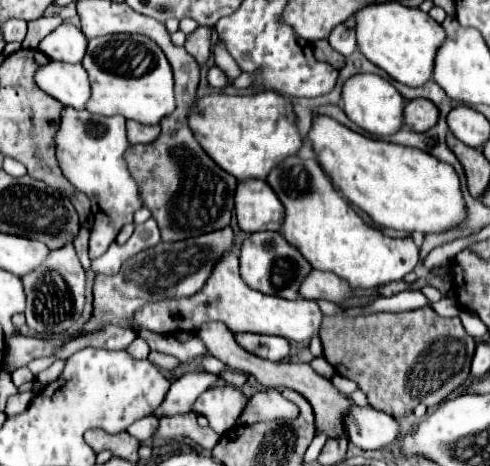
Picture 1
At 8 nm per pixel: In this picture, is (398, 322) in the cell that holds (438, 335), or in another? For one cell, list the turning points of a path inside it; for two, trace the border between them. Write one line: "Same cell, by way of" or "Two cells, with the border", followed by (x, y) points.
Same cell, by way of (418, 324)

